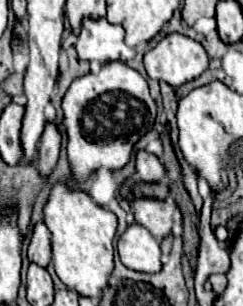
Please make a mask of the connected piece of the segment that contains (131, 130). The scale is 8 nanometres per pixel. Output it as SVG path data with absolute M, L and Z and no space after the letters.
M107 62L97 74L89 72L69 86L63 98L63 124L67 128L67 154L73 178L83 182L91 172L105 166L123 168L133 152L135 142L153 128L157 114L155 100L149 94L147 80L125 62Z

